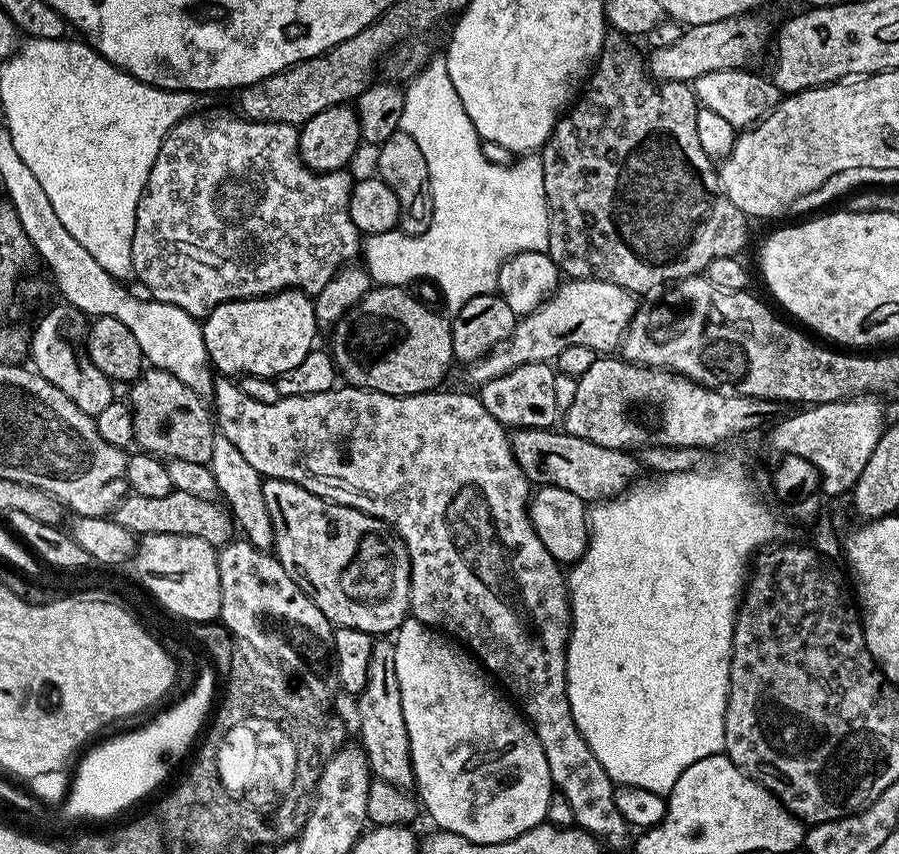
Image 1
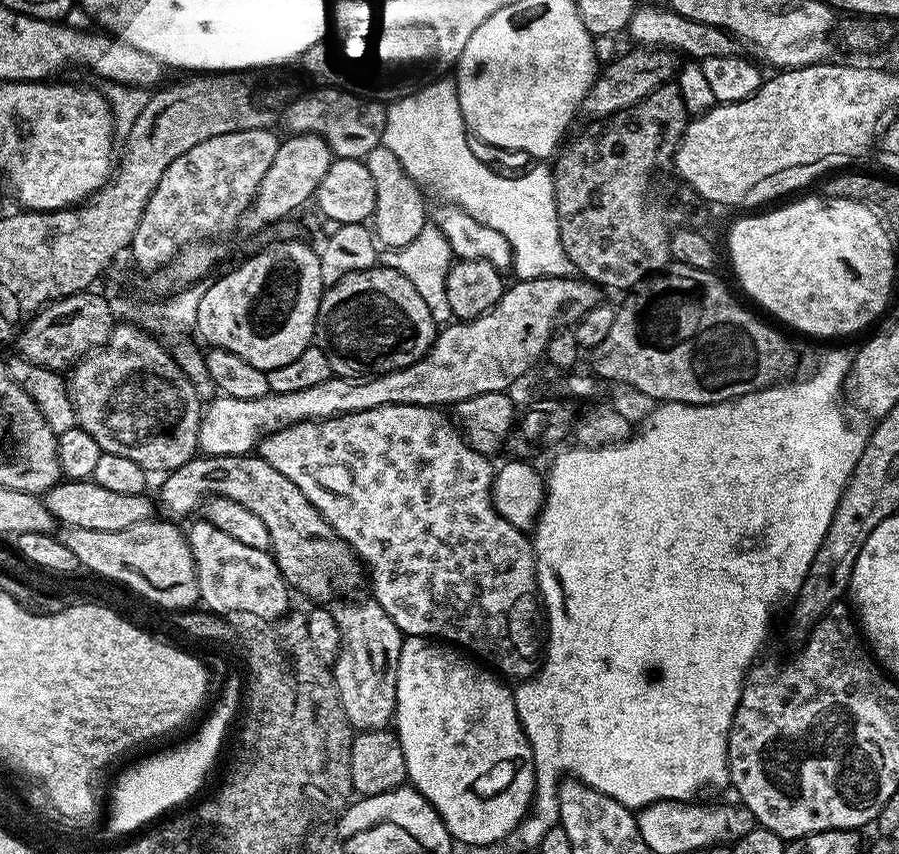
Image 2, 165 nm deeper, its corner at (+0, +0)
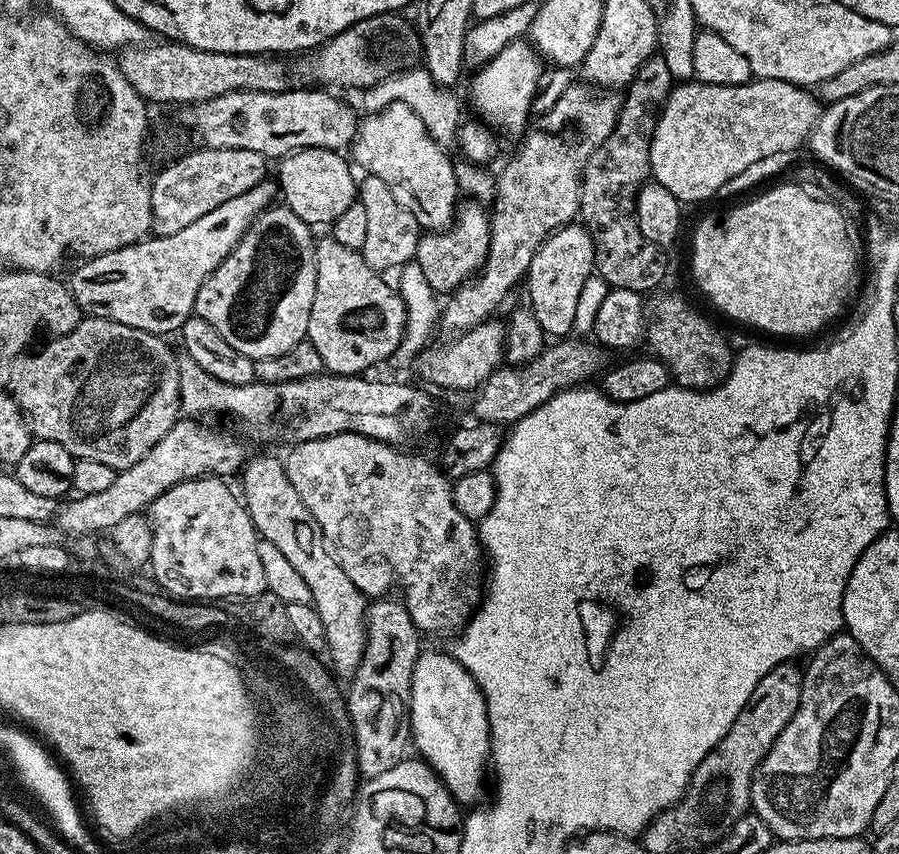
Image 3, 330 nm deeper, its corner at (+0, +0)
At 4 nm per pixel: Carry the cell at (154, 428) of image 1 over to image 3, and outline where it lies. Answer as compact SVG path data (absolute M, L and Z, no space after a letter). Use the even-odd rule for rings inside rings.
M97 316L81 319L80 324L74 326L74 330L70 330L70 334L49 339L47 341L49 344L33 360L25 362L24 369L21 370L20 377L16 380L16 388L14 387L14 399L19 404L20 411L24 413L27 423L30 425L30 432L34 434L32 436L36 440L53 440L56 443L61 443L76 460L90 458L94 462L103 462L106 466L117 470L134 466L134 462L141 460L151 450L154 442L166 438L168 431L174 427L176 421L181 419L182 416L180 391L178 390L177 353L172 352L171 346L164 340L167 339L155 332L138 330L134 326L122 326L122 322L114 322Z

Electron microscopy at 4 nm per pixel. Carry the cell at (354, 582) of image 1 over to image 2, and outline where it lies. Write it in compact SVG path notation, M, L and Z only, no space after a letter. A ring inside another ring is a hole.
M197 454L190 462L186 462L186 466L178 466L173 472L167 473L163 480L164 485L160 488L160 504L164 507L165 517L188 516L196 507L197 511L209 498L225 496L238 502L238 506L246 506L250 514L262 518L266 530L270 530L270 542L272 543L270 551L276 558L280 573L288 581L289 589L296 591L297 588L302 595L316 600L312 602L328 602L324 600L331 598L332 591L348 592L351 588L358 587L360 578L363 579L362 565L356 559L356 553L352 551L352 547L328 525L326 518L322 518L320 511L308 501L306 494L302 494L302 490L298 490L298 486L294 486L294 482L290 482L290 478L286 478L286 474L278 474L278 470L274 470L274 466L270 466L270 462L266 462L258 454L246 456Z

